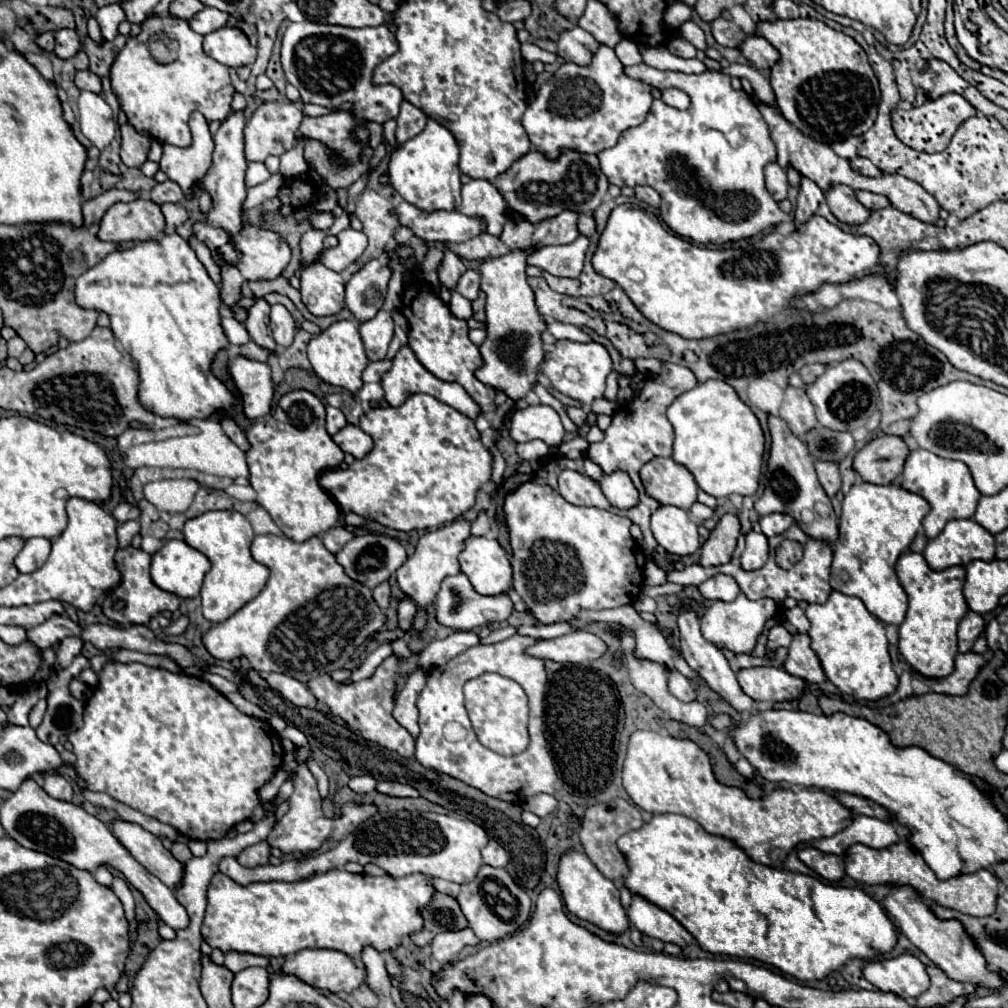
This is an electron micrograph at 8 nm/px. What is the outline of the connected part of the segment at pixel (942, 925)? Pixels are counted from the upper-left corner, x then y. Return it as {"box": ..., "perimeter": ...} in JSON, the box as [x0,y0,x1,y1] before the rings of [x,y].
{"box":[883,886,1003,988],"perimeter":[[[901,886],[901,888],[891,888],[891,894],[883,900],[885,910],[897,920],[899,928],[903,930],[903,934],[931,960],[935,962],[949,978],[959,980],[959,982],[975,982],[975,984],[983,984],[987,988],[999,988],[1003,984],[1001,976],[991,972],[985,964],[985,958],[981,956],[979,948],[973,946],[973,940],[965,934],[963,926],[957,920],[939,920],[935,914],[931,914],[931,910],[921,902],[919,894],[909,888],[909,886]]]}

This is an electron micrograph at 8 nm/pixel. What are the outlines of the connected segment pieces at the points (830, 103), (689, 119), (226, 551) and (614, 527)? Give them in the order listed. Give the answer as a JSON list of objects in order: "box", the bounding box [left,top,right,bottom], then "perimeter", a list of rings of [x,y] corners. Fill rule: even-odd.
[{"box":[755,18,879,142],"perimeter":[[[815,18],[761,20],[755,34],[763,36],[777,52],[779,60],[769,70],[777,106],[787,122],[817,142],[837,142],[865,134],[879,104],[879,82],[867,62],[865,50],[847,34],[829,28]]]},{"box":[597,64,793,244],"perimeter":[[[647,64],[627,66],[625,74],[639,78],[653,88],[679,88],[689,94],[691,106],[685,112],[679,112],[661,100],[653,100],[649,116],[641,126],[625,130],[619,136],[617,146],[597,154],[601,172],[607,176],[609,184],[619,188],[647,184],[655,188],[661,196],[661,216],[665,224],[675,234],[699,244],[739,242],[781,222],[793,222],[765,188],[763,168],[777,158],[769,128],[751,96],[745,90],[735,90],[731,86],[729,74],[713,70],[703,74],[683,74],[657,70]],[[735,126],[739,126],[745,140],[739,148],[731,148],[723,134]],[[689,174],[693,186],[687,182]]]},{"box":[183,510,269,624],"perimeter":[[[235,510],[205,512],[203,516],[187,520],[183,526],[183,540],[191,548],[205,554],[211,562],[211,570],[205,574],[201,588],[201,604],[203,604],[203,616],[213,624],[223,622],[231,614],[235,614],[241,606],[245,606],[251,598],[255,598],[269,580],[269,568],[251,558],[249,546],[253,536],[255,534],[249,520]]]},{"box":[503,456,647,624],"perimeter":[[[581,456],[577,460],[555,458],[547,462],[545,468],[539,470],[539,474],[519,484],[513,492],[505,496],[503,512],[505,512],[505,522],[507,522],[511,548],[513,548],[513,556],[511,556],[513,590],[523,598],[531,614],[541,624],[567,622],[567,620],[577,618],[583,610],[603,610],[603,608],[617,608],[623,604],[633,604],[643,588],[643,568],[647,560],[645,560],[643,548],[629,534],[631,520],[627,520],[625,516],[611,514],[607,510],[569,504],[557,492],[557,476],[565,468],[577,470],[585,476],[599,480],[601,486],[605,488],[605,496],[609,502],[637,502],[637,490],[625,472],[603,474],[601,468],[593,464],[587,456]]]}]

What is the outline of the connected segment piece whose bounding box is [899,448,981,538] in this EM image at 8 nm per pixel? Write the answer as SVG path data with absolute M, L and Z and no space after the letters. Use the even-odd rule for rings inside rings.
M913 448L905 460L905 468L901 474L901 488L905 488L907 492L919 494L923 496L931 510L929 514L923 518L923 530L927 538L935 538L939 536L939 532L945 528L945 524L949 520L957 520L957 518L973 518L977 502L981 498L979 490L973 484L971 472L963 462L957 460L945 460L939 458L923 448Z

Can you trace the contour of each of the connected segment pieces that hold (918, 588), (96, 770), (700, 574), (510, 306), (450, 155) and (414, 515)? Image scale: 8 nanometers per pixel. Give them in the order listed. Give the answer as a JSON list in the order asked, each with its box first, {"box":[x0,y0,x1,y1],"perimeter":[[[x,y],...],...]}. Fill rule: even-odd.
[{"box":[897,552,969,678],"perimeter":[[[905,552],[897,560],[897,576],[909,596],[909,610],[899,626],[899,654],[903,662],[923,678],[945,678],[955,668],[957,656],[957,626],[969,612],[963,598],[965,568],[951,566],[935,572],[927,566],[925,558],[915,552]]]},{"box":[69,664,283,842],"perimeter":[[[107,664],[105,666],[99,672],[99,684],[93,692],[93,698],[85,704],[83,726],[79,730],[71,732],[69,740],[71,740],[73,752],[77,756],[75,770],[87,782],[89,790],[107,792],[111,798],[147,814],[147,816],[153,816],[153,818],[157,818],[165,824],[171,824],[173,828],[177,828],[189,840],[205,840],[205,842],[223,838],[227,834],[227,830],[231,830],[235,824],[251,818],[253,808],[257,804],[261,804],[259,794],[257,794],[259,788],[275,776],[275,772],[279,770],[281,760],[283,760],[281,738],[271,728],[269,722],[263,722],[259,718],[253,718],[253,716],[247,716],[247,714],[239,712],[221,692],[217,692],[209,682],[205,682],[201,678],[187,676],[187,674],[173,674],[165,668],[151,668],[151,666],[145,666],[145,664]]]},{"box":[667,522,833,604],"perimeter":[[[795,522],[791,524],[791,528],[787,528],[787,532],[783,532],[781,536],[777,538],[769,538],[769,548],[771,548],[771,554],[769,554],[769,560],[763,568],[759,570],[751,570],[751,572],[745,572],[741,570],[739,566],[735,564],[723,564],[723,566],[711,566],[711,568],[703,568],[699,564],[691,564],[687,566],[685,570],[677,572],[673,570],[667,580],[669,582],[675,582],[675,584],[683,584],[683,586],[699,586],[701,582],[705,582],[707,578],[711,578],[713,574],[721,572],[721,574],[727,574],[731,576],[741,592],[749,598],[749,600],[759,600],[759,598],[773,598],[777,604],[781,604],[787,596],[789,598],[795,598],[795,600],[803,600],[803,602],[817,602],[817,604],[823,604],[827,602],[827,596],[833,592],[831,590],[831,584],[829,584],[829,566],[831,566],[831,556],[833,556],[833,550],[831,550],[831,544],[827,540],[815,540],[811,536],[807,536]],[[783,540],[791,540],[791,558],[787,562],[779,562],[779,548],[783,544]]]},{"box":[475,250,547,400],"perimeter":[[[515,250],[511,254],[485,260],[479,270],[481,290],[487,294],[487,338],[479,346],[483,366],[475,370],[475,376],[493,390],[507,394],[511,400],[521,400],[529,390],[533,390],[541,376],[541,362],[545,360],[541,334],[547,324],[535,308],[535,294],[527,284],[525,258],[529,254],[531,252]]]},{"box":[389,118,461,212],"perimeter":[[[429,118],[423,132],[419,132],[415,138],[407,140],[397,150],[393,150],[391,160],[389,160],[389,182],[397,190],[397,194],[401,194],[409,204],[413,204],[421,210],[427,210],[427,212],[429,210],[457,210],[459,200],[461,200],[461,196],[459,196],[461,170],[459,170],[457,162],[459,162],[459,148],[457,148],[453,134],[445,126],[441,126],[437,120]]]},{"box":[319,394,493,532],"perimeter":[[[413,394],[397,408],[375,408],[361,416],[359,426],[373,438],[373,450],[365,458],[355,460],[347,470],[329,470],[319,478],[321,488],[333,496],[343,514],[353,512],[365,520],[403,532],[429,530],[443,522],[451,522],[473,508],[479,488],[491,480],[493,456],[483,446],[475,422],[467,414],[435,400],[429,394]]]}]

